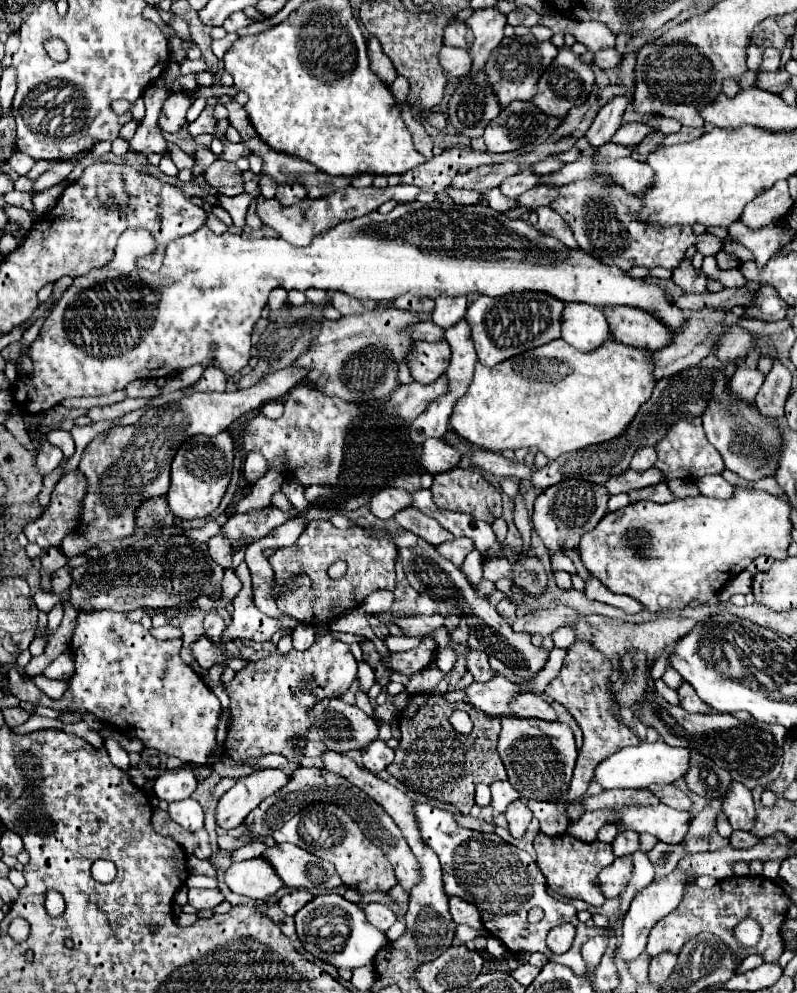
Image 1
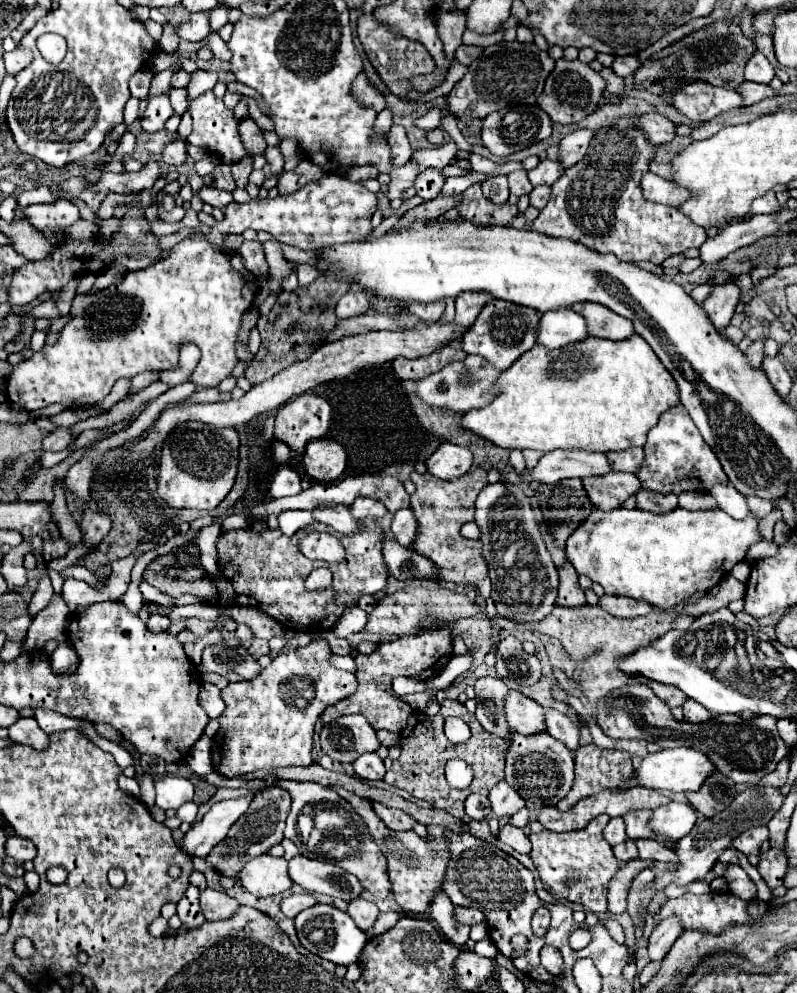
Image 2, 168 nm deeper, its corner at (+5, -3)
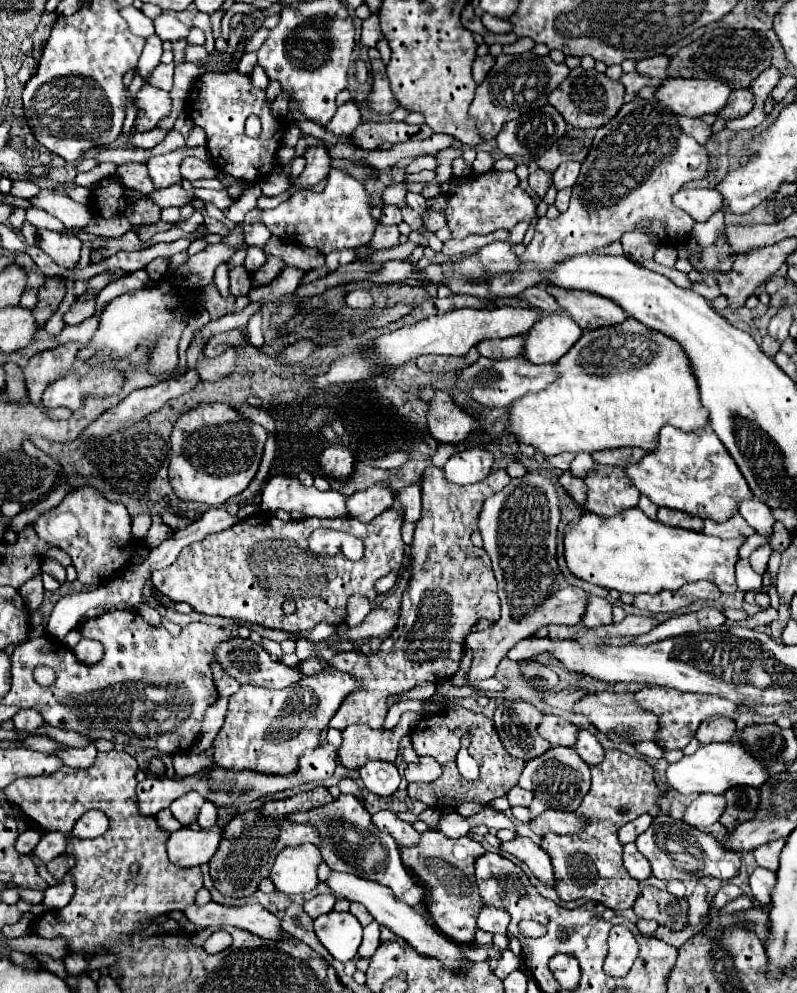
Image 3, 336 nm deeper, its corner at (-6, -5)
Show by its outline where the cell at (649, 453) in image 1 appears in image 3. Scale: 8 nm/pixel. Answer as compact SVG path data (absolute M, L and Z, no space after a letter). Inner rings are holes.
M615 448L615 450L601 450L593 452L595 460L605 466L627 466L639 462L647 452L643 448Z

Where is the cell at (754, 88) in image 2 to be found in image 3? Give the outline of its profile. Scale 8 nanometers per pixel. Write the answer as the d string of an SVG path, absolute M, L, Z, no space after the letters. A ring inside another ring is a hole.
M751 88L733 90L733 92L731 92L731 98L729 98L729 104L719 112L719 118L713 122L711 130L719 132L719 130L723 130L727 118L739 118L739 116L749 114L749 112L753 110L753 106L755 106L753 98L755 98L755 96L753 96Z

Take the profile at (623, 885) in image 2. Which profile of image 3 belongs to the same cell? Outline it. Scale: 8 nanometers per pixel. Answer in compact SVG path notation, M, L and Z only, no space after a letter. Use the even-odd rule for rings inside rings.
M643 886L633 910L637 918L655 920L661 926L669 926L673 930L683 930L687 926L687 900L679 900L677 896L655 886Z

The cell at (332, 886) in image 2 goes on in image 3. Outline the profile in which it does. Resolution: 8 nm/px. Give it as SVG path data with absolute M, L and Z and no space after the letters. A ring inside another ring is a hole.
M331 870L331 874L329 874L329 878L325 880L325 884L331 888L331 892L333 892L337 898L345 898L345 900L349 900L349 902L359 902L359 904L363 904L379 924L387 926L387 928L393 930L399 938L403 938L405 942L409 942L411 946L415 946L415 950L417 950L419 954L445 960L445 966L447 966L447 970L449 971L461 970L461 972L463 972L463 970L469 968L470 962L487 960L487 956L489 956L485 946L479 946L479 948L459 946L459 944L455 944L453 940L449 940L447 936L439 934L433 926L429 926L429 924L425 922L423 916L417 916L417 912L415 912L411 906L407 906L407 904L403 904L401 900L397 900L395 894L393 894L389 888L385 888L383 884L379 884L379 882L373 882L373 880L365 880L365 878L353 876L353 874L343 874L343 872Z

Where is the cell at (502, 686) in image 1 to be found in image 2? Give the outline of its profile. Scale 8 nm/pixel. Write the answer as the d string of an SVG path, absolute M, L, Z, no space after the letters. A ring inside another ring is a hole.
M510 690L506 698L506 718L514 732L520 732L526 736L546 732L544 708L516 690Z

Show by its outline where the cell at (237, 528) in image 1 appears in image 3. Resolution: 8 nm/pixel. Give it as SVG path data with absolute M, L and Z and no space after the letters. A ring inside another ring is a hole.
M405 484L401 490L395 490L395 498L401 504L403 518L417 522L421 516L421 488L417 484Z

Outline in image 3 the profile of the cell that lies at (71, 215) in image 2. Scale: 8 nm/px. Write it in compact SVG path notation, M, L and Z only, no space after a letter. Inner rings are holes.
M29 206L27 208L27 222L31 222L35 228L43 228L43 230L55 230L55 232L63 232L65 230L61 220L57 220L55 216L47 214L45 210L41 210L37 206Z

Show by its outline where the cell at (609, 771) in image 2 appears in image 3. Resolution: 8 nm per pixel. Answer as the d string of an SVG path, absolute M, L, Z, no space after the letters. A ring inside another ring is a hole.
M605 750L603 762L591 766L591 778L593 780L587 796L601 798L589 806L593 808L593 814L579 812L581 816L589 818L589 826L571 836L549 832L543 836L541 848L551 856L555 892L561 900L593 900L617 912L631 908L639 894L639 882L631 878L623 866L623 846L617 840L617 830L645 812L657 816L659 806L655 804L655 796L659 796L659 790L653 782L653 768L645 760L631 758L619 750Z

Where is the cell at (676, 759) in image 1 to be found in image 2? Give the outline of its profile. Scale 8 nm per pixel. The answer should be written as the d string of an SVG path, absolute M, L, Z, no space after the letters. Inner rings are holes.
M672 748L672 750L648 754L642 760L640 768L634 772L634 780L644 788L656 788L668 792L696 792L712 772L716 772L716 766L712 766L708 756L700 754L700 750Z

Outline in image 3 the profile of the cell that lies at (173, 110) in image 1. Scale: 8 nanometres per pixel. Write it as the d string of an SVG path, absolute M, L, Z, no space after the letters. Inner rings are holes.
M145 84L143 90L139 92L137 106L139 106L139 116L135 120L135 128L139 132L147 132L147 130L153 130L165 116L169 116L173 102L169 92L163 92L151 84Z

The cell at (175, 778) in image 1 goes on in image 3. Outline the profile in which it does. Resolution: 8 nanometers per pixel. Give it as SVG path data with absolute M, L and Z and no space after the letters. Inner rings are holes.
M187 792L187 794L183 794L181 798L173 800L171 806L169 806L169 810L173 812L173 816L175 816L183 826L187 826L187 824L195 822L195 816L199 814L199 808L201 808L203 804L205 804L205 798L203 798L199 792Z

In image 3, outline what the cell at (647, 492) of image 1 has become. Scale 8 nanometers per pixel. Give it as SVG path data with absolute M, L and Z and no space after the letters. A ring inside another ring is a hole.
M659 508L657 510L657 518L663 524L671 524L671 526L679 526L679 528L697 528L697 530L703 530L703 520L699 516L683 512L683 510Z

